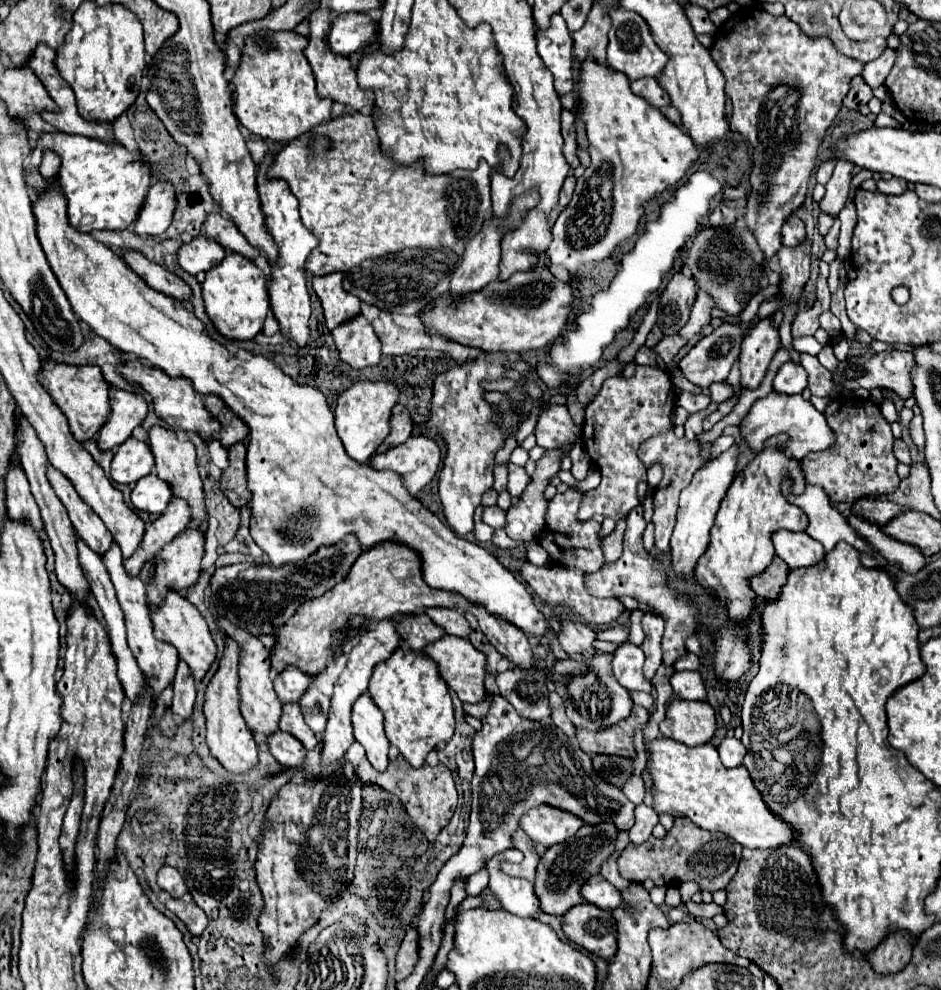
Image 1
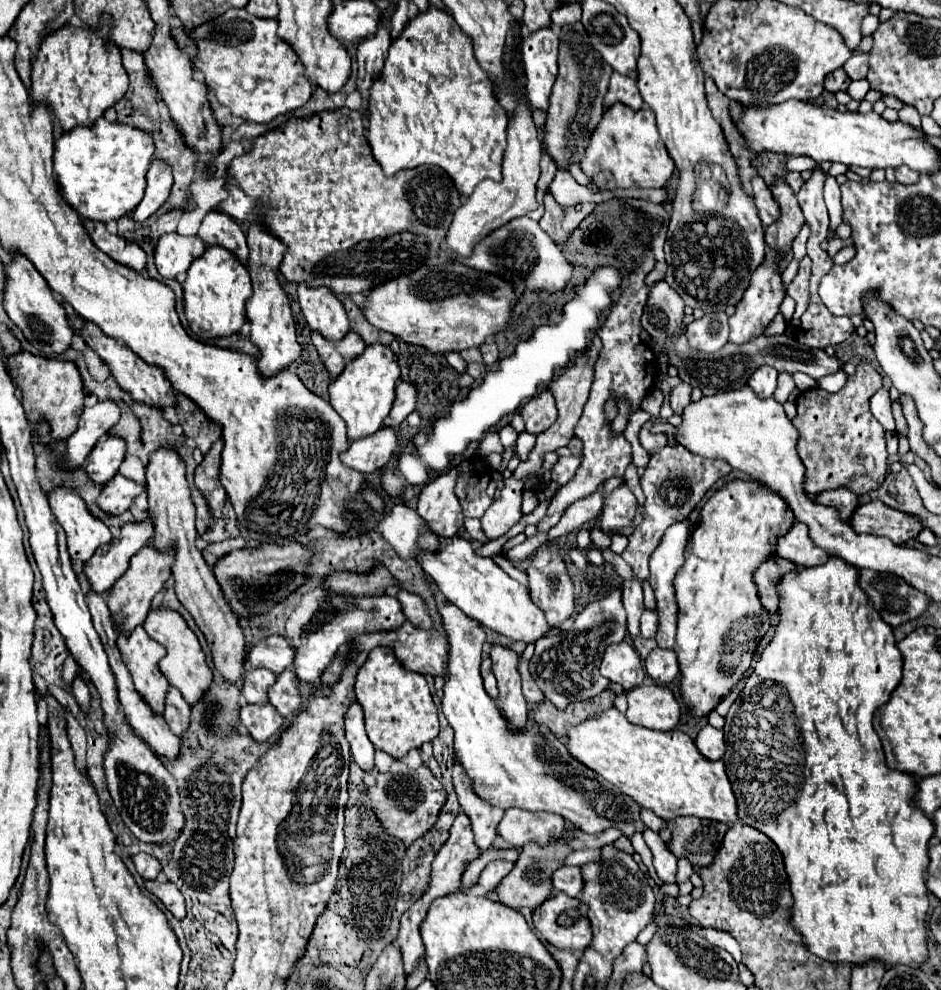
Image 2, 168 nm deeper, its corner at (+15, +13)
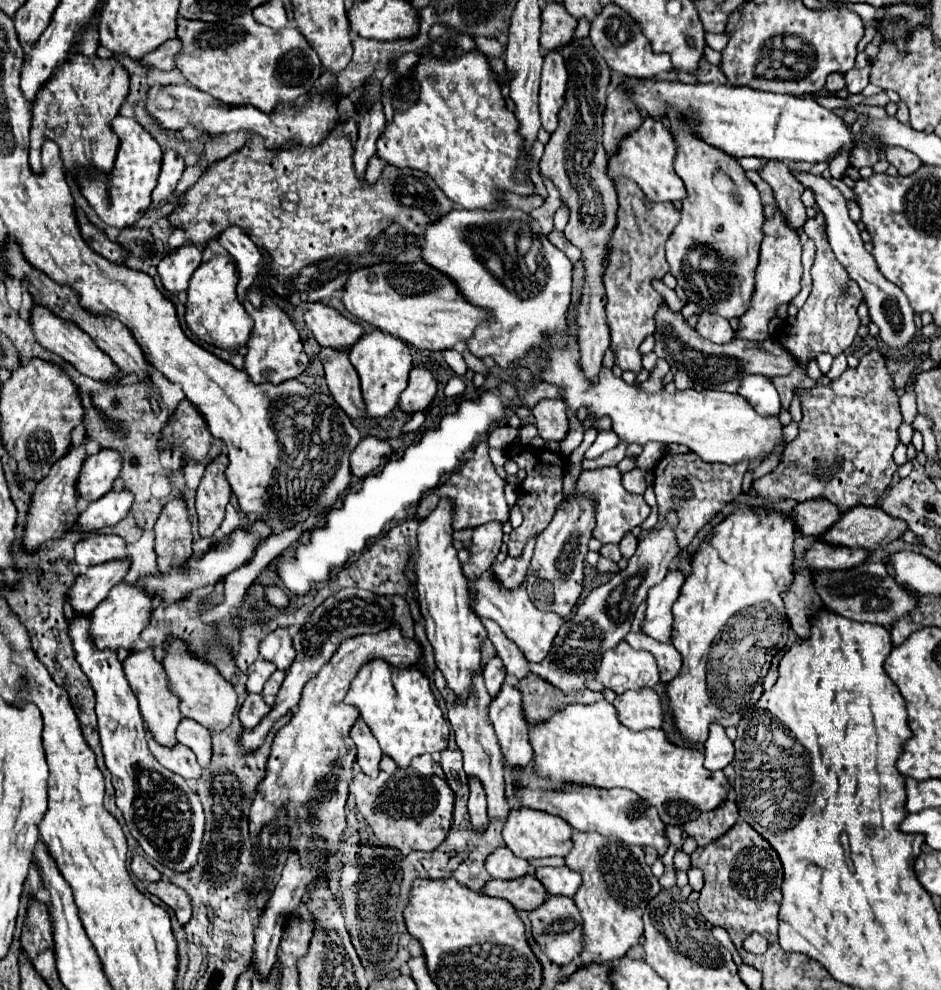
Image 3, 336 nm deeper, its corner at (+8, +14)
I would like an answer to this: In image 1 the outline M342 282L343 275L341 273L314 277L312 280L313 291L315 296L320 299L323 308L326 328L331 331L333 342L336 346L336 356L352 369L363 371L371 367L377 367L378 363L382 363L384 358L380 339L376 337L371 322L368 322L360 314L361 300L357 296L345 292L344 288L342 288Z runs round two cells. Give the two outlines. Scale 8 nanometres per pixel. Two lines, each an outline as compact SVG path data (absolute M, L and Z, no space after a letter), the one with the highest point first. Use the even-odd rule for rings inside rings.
M333 273L327 276L314 277L312 288L320 299L326 328L335 330L337 326L356 319L361 315L360 302L357 296L348 294L342 288L343 275Z
M362 315L331 330L337 357L356 370L368 370L383 362L381 342L371 322Z

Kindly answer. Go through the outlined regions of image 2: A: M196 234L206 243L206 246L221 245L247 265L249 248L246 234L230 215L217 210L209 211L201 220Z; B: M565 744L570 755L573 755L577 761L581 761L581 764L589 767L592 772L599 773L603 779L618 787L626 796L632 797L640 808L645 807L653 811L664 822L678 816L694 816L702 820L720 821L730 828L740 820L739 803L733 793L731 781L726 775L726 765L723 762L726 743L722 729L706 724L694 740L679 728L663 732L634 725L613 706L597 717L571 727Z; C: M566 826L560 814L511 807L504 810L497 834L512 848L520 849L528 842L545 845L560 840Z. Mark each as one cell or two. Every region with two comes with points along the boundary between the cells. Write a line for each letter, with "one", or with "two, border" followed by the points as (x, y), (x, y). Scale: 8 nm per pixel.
A: one
B: two, border (695, 740), (696, 748), (710, 760), (722, 758)
C: one

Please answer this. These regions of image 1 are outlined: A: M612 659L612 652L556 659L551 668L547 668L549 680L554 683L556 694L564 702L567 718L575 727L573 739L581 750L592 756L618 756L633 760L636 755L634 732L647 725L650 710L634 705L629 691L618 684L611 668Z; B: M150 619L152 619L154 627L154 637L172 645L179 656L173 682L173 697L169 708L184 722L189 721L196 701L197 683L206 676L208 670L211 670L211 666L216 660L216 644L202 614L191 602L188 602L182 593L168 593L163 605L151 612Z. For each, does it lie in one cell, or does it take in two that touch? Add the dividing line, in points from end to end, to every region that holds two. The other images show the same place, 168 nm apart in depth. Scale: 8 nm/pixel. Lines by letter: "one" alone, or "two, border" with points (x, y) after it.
A: two, border (633, 704), (626, 717), (603, 729), (590, 730), (578, 726), (575, 727)
B: two, border (179, 661), (181, 660), (187, 666), (188, 673), (196, 683)

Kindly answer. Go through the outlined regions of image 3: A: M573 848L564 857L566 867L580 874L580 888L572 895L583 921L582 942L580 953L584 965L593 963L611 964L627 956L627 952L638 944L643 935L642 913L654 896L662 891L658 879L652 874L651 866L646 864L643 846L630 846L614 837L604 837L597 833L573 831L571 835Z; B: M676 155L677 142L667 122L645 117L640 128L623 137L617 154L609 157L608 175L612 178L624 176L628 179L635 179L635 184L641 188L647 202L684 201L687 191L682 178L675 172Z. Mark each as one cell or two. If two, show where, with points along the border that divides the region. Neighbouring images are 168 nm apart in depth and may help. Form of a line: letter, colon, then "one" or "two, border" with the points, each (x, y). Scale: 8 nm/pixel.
A: one
B: one

